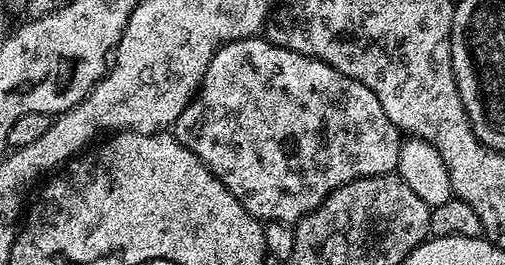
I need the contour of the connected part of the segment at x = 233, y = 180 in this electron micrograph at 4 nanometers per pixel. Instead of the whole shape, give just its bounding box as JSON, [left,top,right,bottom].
[174,35,402,226]

